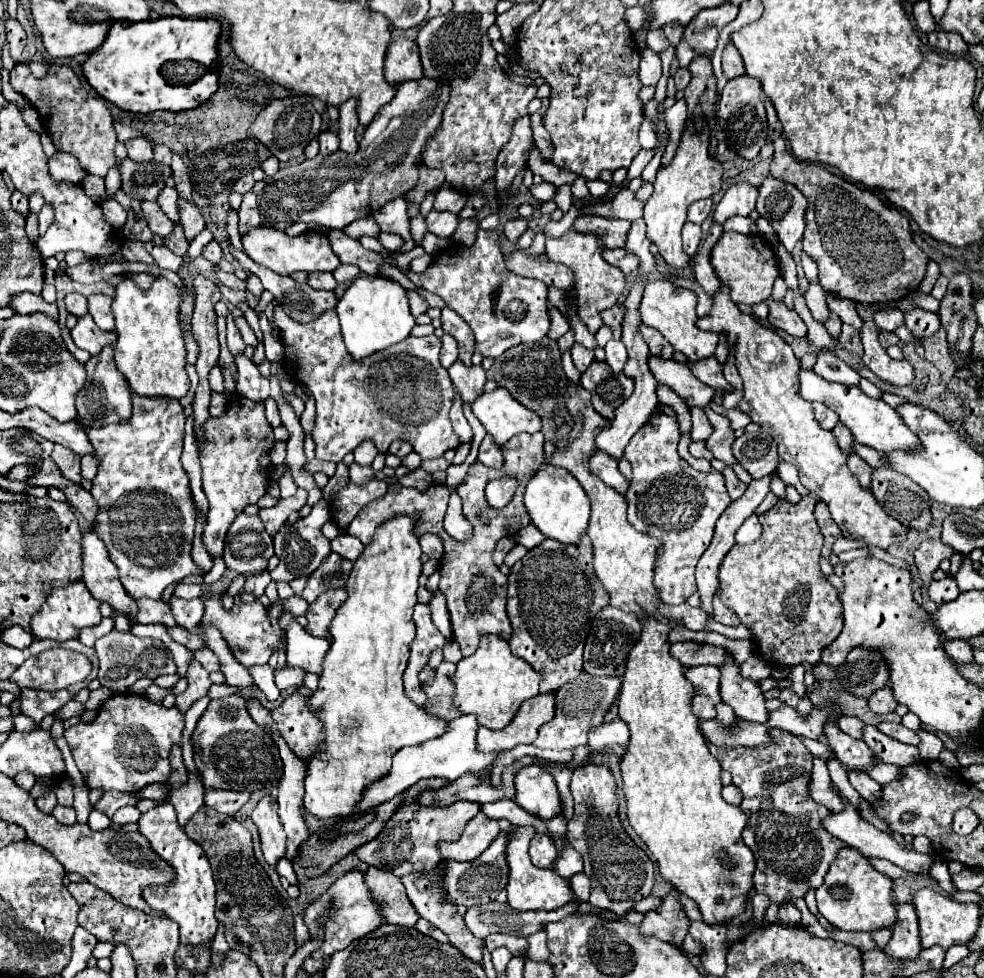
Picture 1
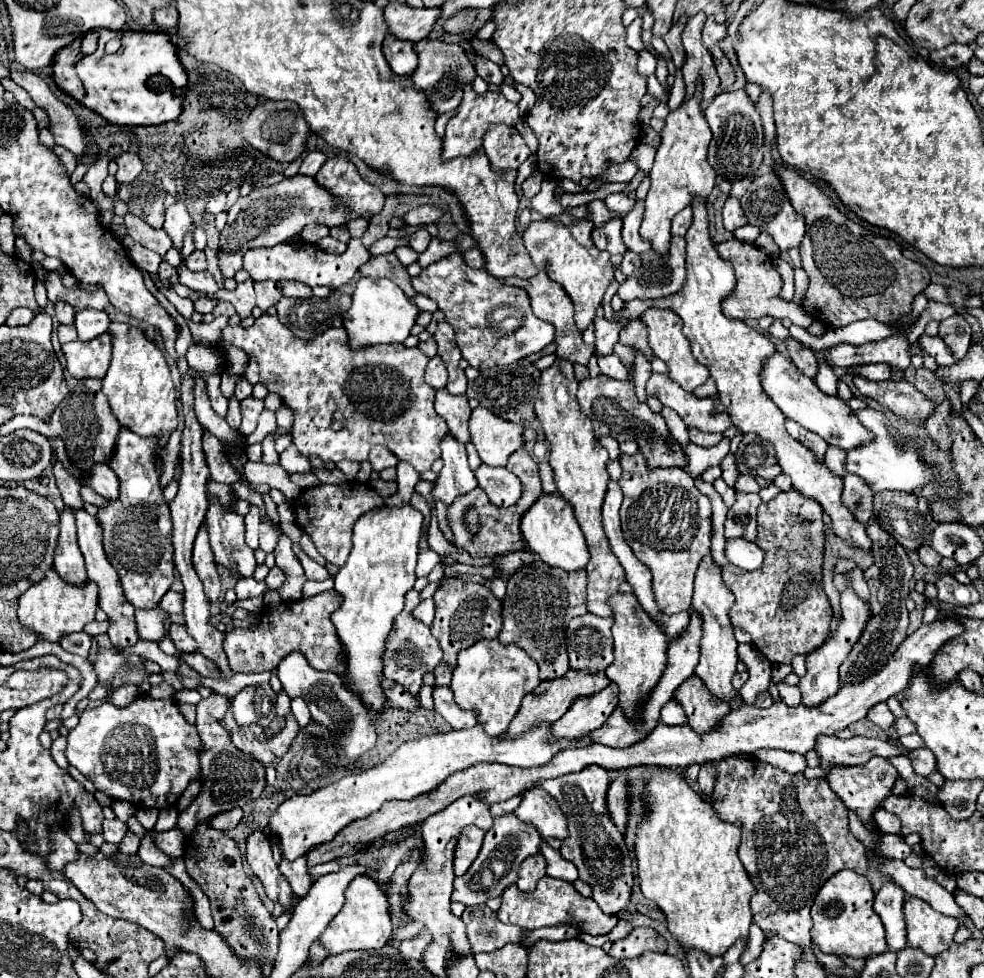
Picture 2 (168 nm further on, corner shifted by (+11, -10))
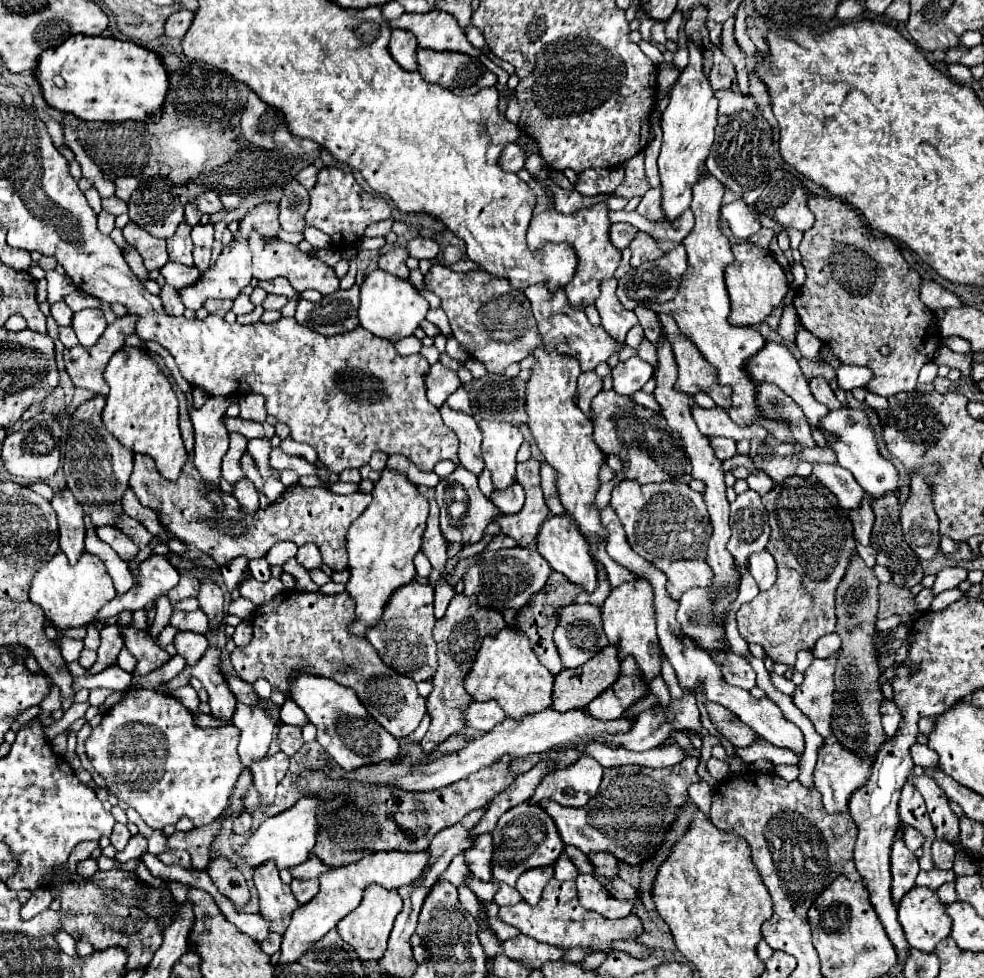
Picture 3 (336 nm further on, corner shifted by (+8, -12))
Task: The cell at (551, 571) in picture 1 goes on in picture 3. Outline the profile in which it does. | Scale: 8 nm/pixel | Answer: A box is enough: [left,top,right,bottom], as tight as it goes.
[512,571,582,675]

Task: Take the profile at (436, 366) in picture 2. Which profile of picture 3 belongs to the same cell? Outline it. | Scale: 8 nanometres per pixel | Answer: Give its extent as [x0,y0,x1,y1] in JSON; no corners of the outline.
[426,363,460,407]

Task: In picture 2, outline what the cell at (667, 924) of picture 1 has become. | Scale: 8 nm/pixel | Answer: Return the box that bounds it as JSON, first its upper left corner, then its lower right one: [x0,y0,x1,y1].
[609,927,667,959]

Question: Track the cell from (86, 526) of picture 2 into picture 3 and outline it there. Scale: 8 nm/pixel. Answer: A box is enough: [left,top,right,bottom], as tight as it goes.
[116,611,170,675]

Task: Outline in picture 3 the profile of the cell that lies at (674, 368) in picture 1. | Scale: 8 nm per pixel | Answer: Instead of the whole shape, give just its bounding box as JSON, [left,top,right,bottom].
[692,405,768,441]

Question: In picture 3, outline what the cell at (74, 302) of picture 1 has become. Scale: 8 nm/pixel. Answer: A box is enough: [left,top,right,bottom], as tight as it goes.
[52,301,72,325]

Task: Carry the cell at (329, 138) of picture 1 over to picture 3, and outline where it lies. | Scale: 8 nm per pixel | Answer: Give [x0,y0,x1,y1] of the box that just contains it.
[296,165,318,189]

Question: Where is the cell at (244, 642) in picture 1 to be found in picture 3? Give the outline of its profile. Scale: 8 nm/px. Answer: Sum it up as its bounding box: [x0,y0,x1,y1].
[230,591,426,737]

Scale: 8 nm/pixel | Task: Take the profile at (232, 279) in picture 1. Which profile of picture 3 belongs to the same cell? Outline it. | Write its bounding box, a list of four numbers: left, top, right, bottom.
[160,263,200,289]

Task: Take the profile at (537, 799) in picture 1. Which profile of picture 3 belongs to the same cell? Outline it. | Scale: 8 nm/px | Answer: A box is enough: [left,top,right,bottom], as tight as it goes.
[538,757,700,865]

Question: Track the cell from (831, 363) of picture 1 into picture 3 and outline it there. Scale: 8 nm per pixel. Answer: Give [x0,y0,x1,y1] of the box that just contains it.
[822,407,900,499]

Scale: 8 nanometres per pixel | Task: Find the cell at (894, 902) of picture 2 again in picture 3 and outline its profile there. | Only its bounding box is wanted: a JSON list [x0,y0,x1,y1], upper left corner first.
[892,831,920,905]

